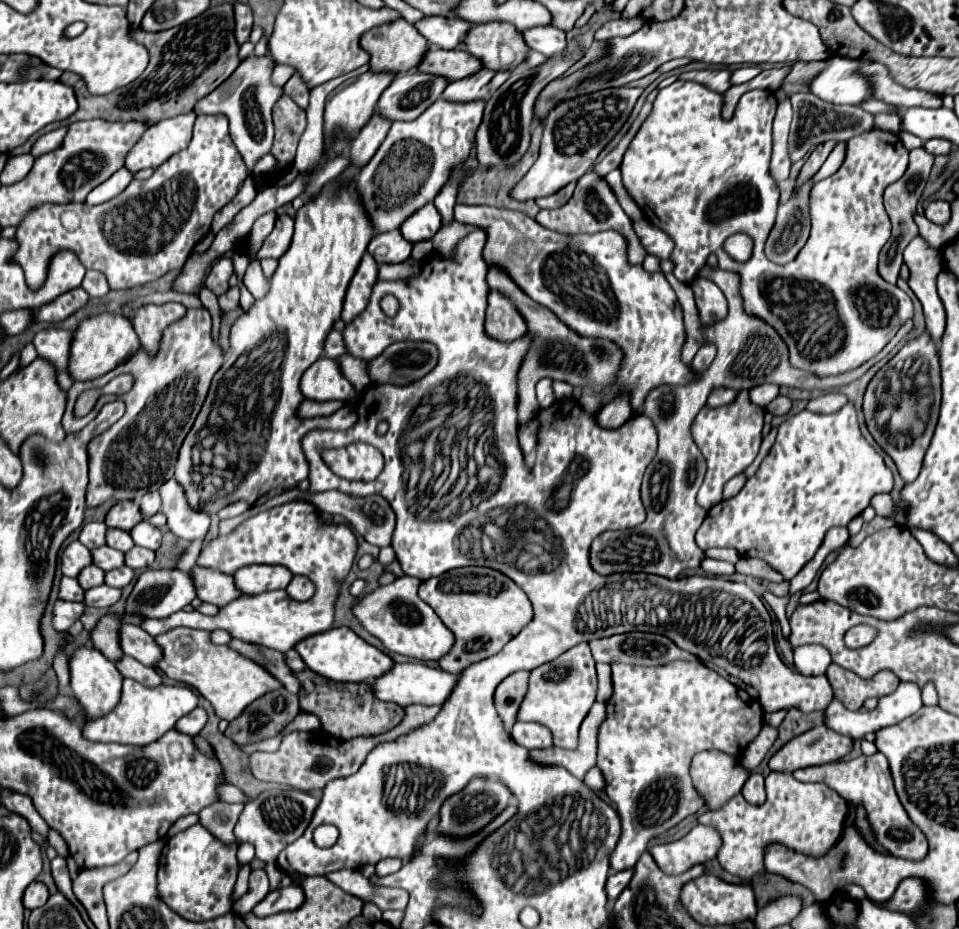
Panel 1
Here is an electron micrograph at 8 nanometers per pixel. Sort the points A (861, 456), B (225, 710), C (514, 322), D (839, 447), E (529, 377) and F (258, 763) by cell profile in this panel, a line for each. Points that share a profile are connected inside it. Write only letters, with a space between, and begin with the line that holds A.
A D
B
C
E
F

